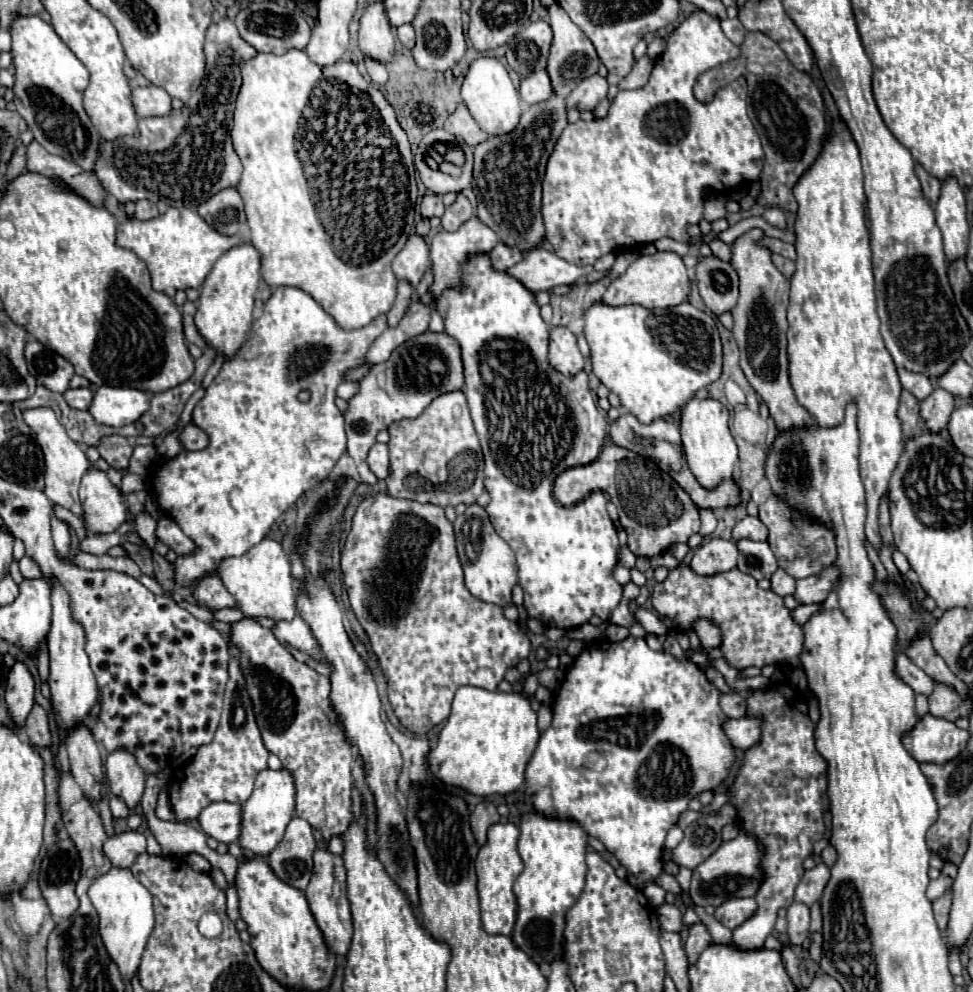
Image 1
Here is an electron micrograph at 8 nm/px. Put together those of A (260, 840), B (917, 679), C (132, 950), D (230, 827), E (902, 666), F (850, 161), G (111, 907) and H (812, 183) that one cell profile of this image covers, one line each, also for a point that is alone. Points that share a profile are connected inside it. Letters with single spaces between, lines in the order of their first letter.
A
B E
C G
D
F H

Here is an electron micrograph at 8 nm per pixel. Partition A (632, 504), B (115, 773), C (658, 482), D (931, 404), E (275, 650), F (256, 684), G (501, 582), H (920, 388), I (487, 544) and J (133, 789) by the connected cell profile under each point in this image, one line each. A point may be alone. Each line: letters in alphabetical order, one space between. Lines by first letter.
A C
B J
D
E F
G I
H

